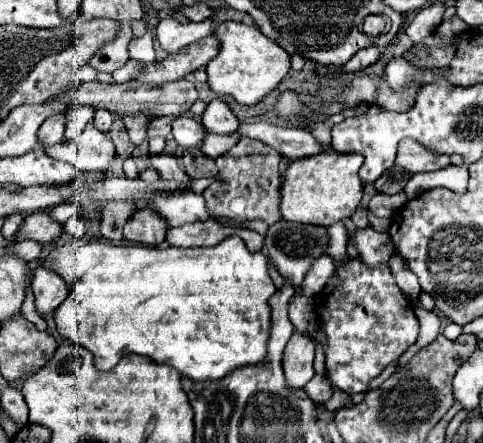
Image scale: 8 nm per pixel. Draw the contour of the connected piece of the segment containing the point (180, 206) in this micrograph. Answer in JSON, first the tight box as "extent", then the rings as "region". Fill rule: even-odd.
{"extent":[149,191,211,227],"region":[[[185,191],[185,195],[165,195],[165,199],[153,199],[153,203],[149,205],[157,207],[157,211],[161,211],[165,219],[169,219],[171,227],[207,221],[211,217],[203,195],[197,195],[193,191]]]}

